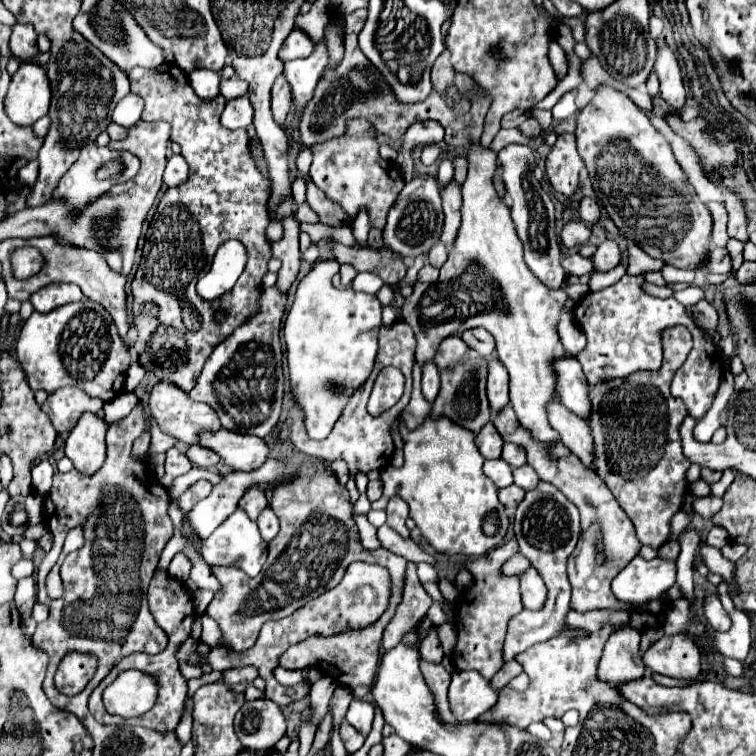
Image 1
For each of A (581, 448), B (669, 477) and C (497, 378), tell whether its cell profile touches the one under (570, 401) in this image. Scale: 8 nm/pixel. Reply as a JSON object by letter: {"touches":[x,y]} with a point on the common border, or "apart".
{"A":{"touches":[573,412]},"B":{"touches":[591,404]},"C":"apart"}

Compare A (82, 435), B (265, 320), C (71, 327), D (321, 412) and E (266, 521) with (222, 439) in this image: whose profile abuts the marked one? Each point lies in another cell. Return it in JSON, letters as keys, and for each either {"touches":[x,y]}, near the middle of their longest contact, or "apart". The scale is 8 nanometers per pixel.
{"A":"apart","B":{"touches":[241,433]},"C":"apart","D":"apart","E":"apart"}

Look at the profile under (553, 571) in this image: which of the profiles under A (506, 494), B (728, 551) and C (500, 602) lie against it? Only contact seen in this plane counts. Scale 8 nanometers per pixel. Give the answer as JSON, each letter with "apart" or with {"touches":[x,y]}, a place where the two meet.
{"A":{"touches":[520,501]},"B":"apart","C":{"touches":[507,632]}}

